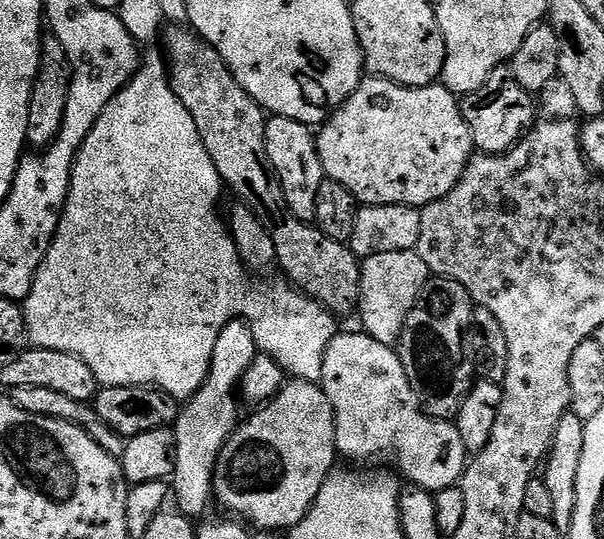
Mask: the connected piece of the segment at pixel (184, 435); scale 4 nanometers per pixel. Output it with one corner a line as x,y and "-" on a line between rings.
241,319
237,321
229,321
228,324
226,324
224,327
224,331
220,331
220,339
216,339
216,348
212,350
212,367
208,371
208,379
204,379
204,383
200,387
198,394
194,397
191,397
189,401
185,402
185,404
179,408
178,419
172,426
174,430
174,475
172,478
172,497
175,502
178,500
177,508
191,519
198,519
198,516
200,516
201,513
209,507
210,501
212,505
212,498
214,497
214,468
218,462
218,456
220,455
222,448
226,446
227,439
229,439
230,436
234,434
235,429
237,429
240,424
240,416
238,417
238,405
240,406
239,393
240,386
242,384
242,377
248,371
248,367
252,367
252,363
259,355
258,344
252,335
250,326

